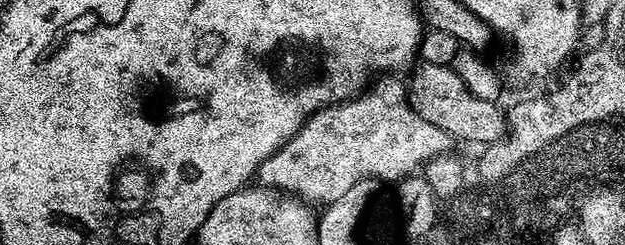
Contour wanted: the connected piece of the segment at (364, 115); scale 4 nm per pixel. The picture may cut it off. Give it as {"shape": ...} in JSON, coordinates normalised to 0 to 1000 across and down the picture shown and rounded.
{"shape":[[[603,310],[594,335],[592,359],[568,404],[531,429],[525,445],[510,445],[507,461],[499,465],[443,624],[421,657],[413,710],[414,751],[477,804],[494,841],[523,845],[533,837],[550,784],[566,763],[566,747],[579,731],[600,722],[610,747],[634,747],[664,710],[688,649],[718,620],[717,543],[707,535],[707,518],[685,502],[669,453],[659,445],[648,335],[640,335],[634,314],[638,310]]]}

